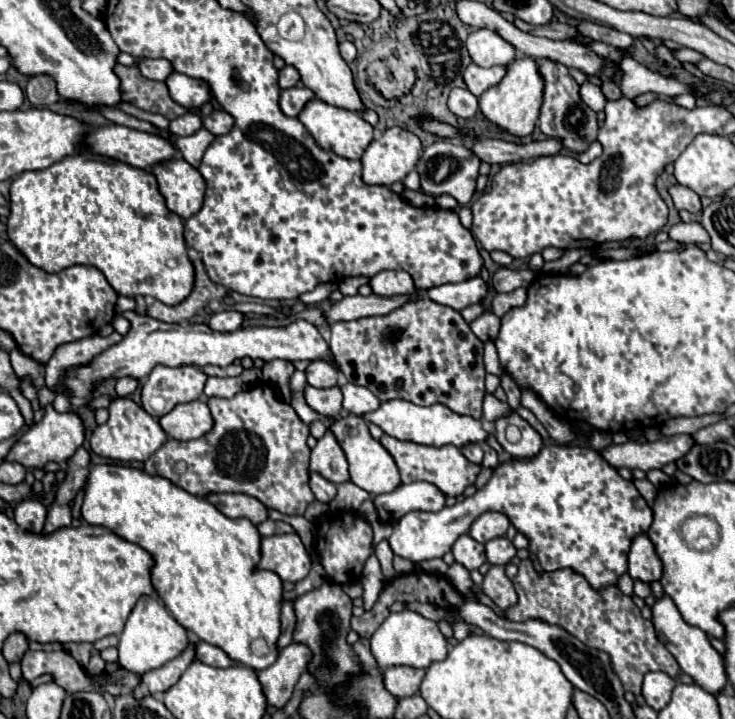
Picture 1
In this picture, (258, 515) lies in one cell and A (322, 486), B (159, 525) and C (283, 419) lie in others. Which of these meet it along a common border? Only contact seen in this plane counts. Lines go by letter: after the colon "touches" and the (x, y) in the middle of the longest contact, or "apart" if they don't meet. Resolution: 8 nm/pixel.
A: apart
B: touches (227, 515)
C: touches (238, 492)

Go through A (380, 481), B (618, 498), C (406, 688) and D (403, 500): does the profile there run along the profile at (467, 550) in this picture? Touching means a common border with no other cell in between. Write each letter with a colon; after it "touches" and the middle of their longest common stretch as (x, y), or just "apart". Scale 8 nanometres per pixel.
A: apart
B: touches (456, 539)
C: apart
D: apart

